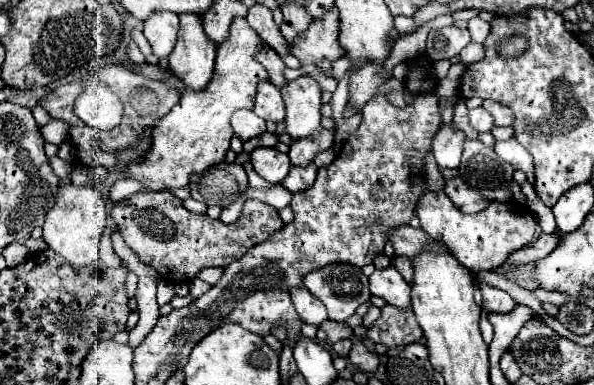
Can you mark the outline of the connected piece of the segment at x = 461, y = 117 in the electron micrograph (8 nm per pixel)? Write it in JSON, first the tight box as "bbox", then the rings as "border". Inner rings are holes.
{"bbox":[453,98,477,140],"border":[[[459,98],[455,108],[453,108],[453,122],[457,128],[461,128],[467,136],[467,140],[477,140],[477,132],[473,130],[473,126],[469,124],[469,118],[467,118],[467,106],[465,106],[465,100]]]}

